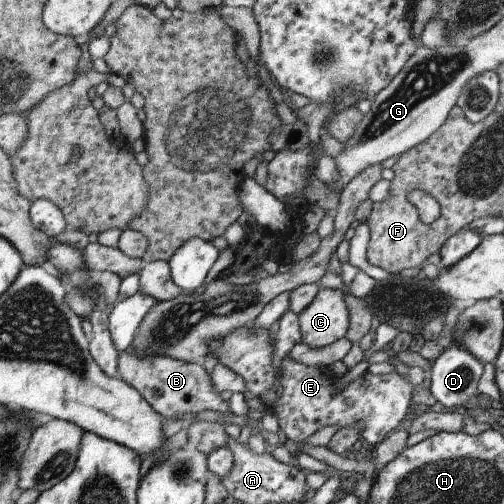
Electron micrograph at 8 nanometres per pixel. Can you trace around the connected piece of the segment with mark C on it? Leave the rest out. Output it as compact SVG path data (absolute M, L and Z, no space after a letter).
M319 287L315 298L297 315L300 342L311 347L331 344L348 329L348 312L338 289Z

